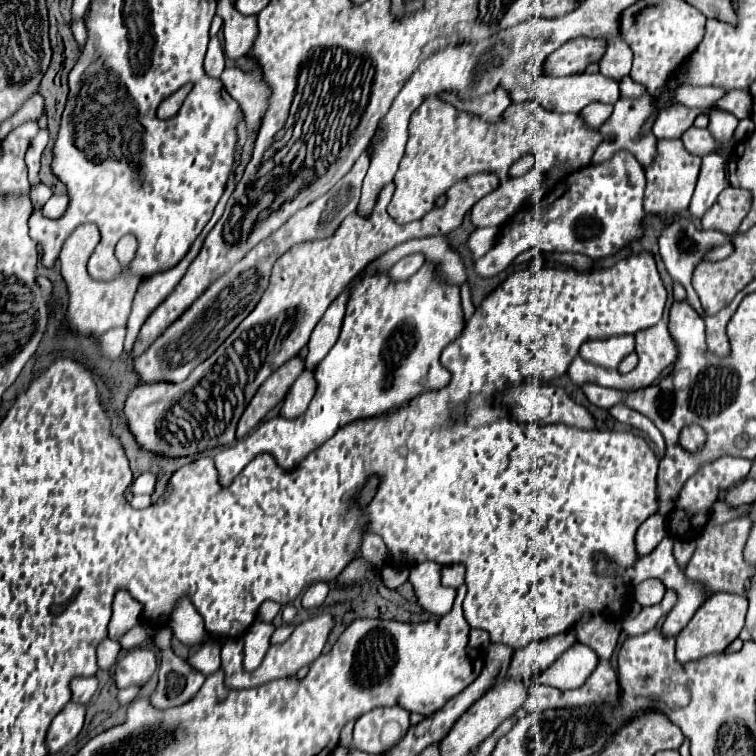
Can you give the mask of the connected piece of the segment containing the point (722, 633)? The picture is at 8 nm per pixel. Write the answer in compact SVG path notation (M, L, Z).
M712 593L702 607L694 613L690 623L678 633L676 637L676 659L680 663L688 663L694 659L702 659L706 655L716 655L724 653L724 649L738 637L738 633L744 627L744 617L746 617L748 601L746 597L732 595L732 593Z

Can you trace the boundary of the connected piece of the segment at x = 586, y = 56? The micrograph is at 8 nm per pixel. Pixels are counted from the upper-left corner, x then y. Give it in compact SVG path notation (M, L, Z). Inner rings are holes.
M576 37L566 41L560 49L546 57L548 75L576 75L584 73L590 63L598 63L606 53L604 37Z

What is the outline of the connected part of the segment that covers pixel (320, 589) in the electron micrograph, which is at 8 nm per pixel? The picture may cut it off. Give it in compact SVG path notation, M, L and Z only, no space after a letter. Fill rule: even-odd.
M312 583L304 597L302 597L302 607L304 609L312 609L312 607L318 607L328 595L328 583Z

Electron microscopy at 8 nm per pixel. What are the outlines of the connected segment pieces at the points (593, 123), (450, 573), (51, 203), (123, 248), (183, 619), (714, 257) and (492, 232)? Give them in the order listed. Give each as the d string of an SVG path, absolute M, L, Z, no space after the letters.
M590 103L582 109L582 119L584 123L588 125L588 129L592 131L598 131L602 127L602 123L610 117L612 113L612 107L610 105L604 105L604 103Z
M446 565L446 567L442 567L442 585L456 589L456 587L464 585L464 575L466 575L464 565Z
M52 195L46 205L44 205L44 217L48 219L58 219L68 207L68 195Z
M122 237L116 245L116 255L122 263L128 263L132 257L134 257L134 251L136 251L136 239L134 237Z
M186 597L178 601L178 607L174 609L174 615L170 617L168 625L174 629L174 637L178 637L188 647L202 645L206 639L204 621L200 613L194 609L194 605L190 603L190 599Z
M724 243L724 245L718 245L714 247L710 253L708 253L708 261L720 261L720 259L726 259L734 253L734 245L732 243Z
M498 227L476 228L468 235L468 239L466 239L464 245L470 251L470 255L474 259L478 259L478 257L482 257L494 245L499 232L500 229Z

